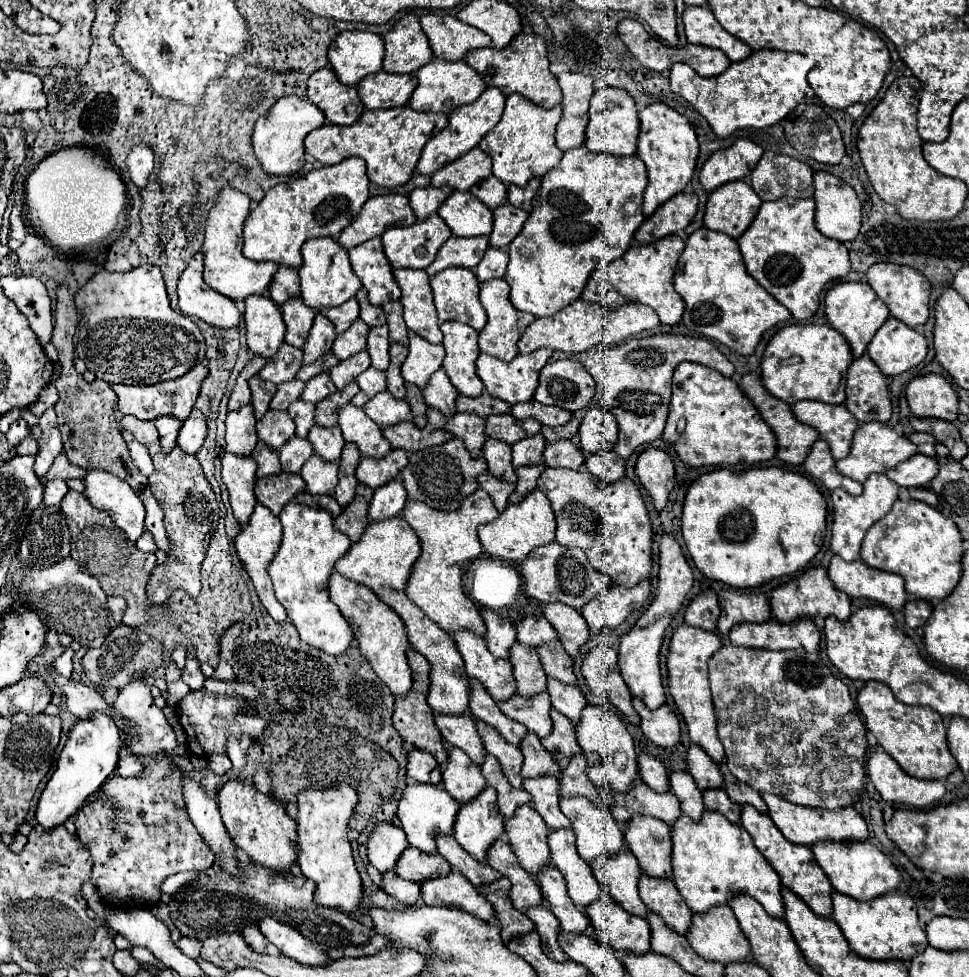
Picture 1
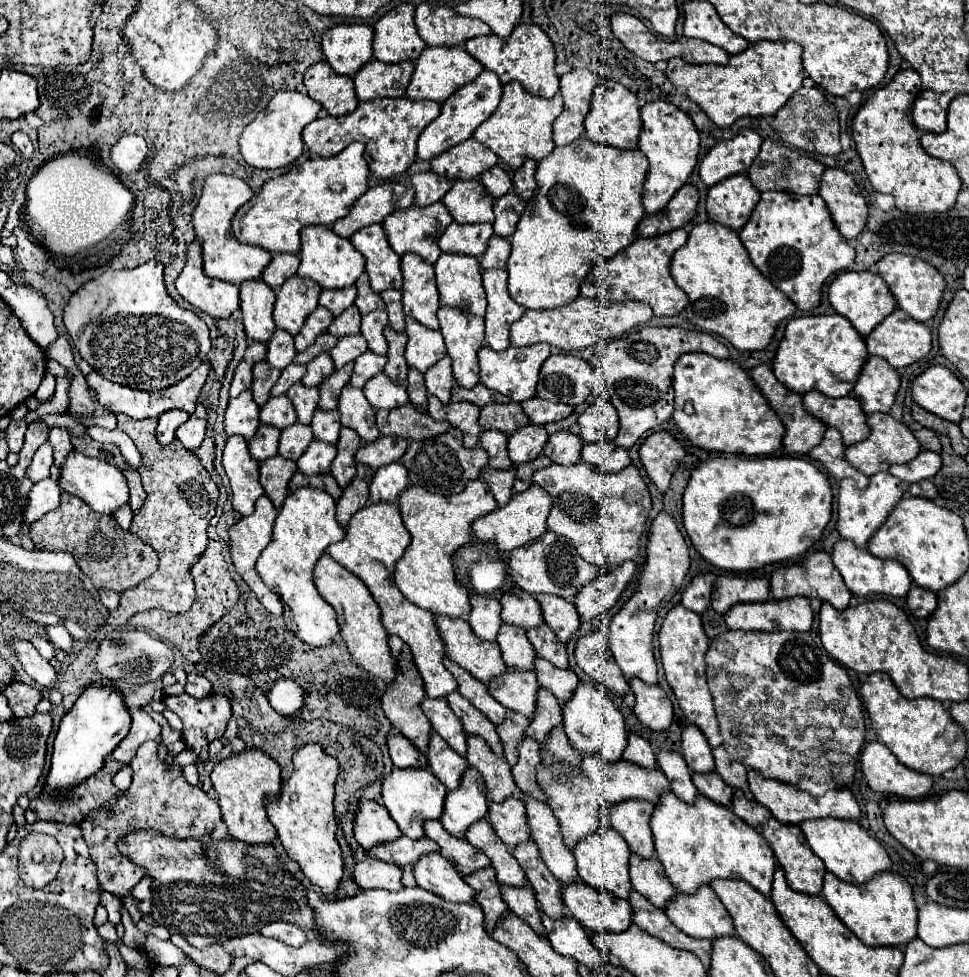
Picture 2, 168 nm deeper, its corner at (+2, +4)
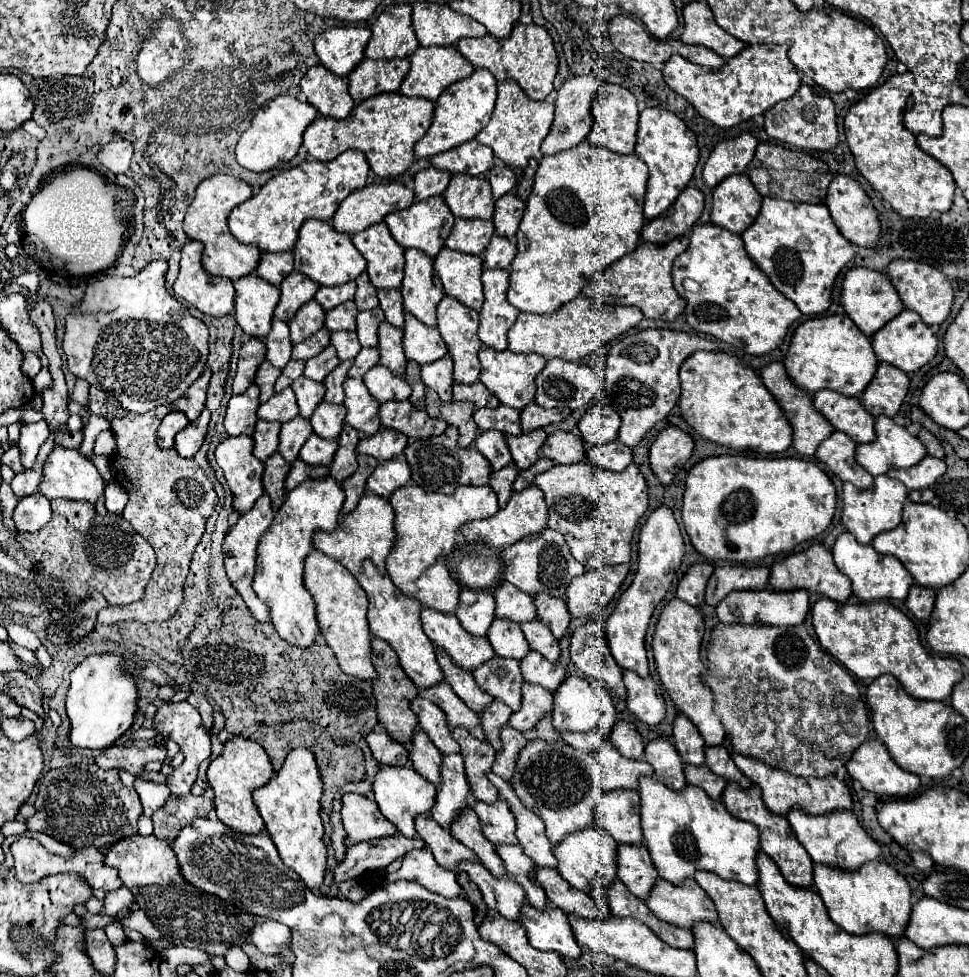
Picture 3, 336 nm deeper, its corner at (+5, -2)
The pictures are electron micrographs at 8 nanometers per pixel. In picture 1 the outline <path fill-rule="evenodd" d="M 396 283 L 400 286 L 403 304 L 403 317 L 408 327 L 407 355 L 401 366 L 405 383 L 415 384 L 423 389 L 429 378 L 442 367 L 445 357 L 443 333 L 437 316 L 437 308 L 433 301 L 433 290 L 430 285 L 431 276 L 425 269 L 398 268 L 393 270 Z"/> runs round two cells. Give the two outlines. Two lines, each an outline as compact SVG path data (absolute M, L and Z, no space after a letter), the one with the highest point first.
M398 268L393 273L401 289L399 300L403 304L403 317L408 331L417 332L430 343L443 344L441 323L430 285L431 276L425 269Z
M409 331L407 355L401 366L405 383L425 388L432 374L442 367L444 357L443 344L430 343L417 332Z

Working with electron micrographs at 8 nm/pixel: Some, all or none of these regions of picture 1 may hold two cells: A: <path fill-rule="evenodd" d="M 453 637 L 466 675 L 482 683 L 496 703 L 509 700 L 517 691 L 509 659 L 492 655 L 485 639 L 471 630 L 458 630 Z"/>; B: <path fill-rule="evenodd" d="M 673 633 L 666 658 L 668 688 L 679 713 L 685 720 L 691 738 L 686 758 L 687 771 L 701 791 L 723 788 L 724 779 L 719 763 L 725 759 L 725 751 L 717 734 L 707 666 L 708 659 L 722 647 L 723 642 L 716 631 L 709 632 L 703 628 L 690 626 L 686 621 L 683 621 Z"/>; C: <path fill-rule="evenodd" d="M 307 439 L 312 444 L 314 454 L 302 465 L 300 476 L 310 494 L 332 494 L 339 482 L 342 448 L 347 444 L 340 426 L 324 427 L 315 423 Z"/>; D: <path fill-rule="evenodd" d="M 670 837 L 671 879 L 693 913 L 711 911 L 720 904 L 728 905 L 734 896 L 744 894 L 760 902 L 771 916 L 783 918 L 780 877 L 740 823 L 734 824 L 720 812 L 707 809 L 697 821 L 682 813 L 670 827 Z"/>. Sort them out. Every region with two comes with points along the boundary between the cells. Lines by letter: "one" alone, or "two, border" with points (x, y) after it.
A: one
B: two, border (691, 743), (699, 745), (718, 763)
C: two, border (314, 453), (328, 461), (336, 461), (338, 463)
D: one

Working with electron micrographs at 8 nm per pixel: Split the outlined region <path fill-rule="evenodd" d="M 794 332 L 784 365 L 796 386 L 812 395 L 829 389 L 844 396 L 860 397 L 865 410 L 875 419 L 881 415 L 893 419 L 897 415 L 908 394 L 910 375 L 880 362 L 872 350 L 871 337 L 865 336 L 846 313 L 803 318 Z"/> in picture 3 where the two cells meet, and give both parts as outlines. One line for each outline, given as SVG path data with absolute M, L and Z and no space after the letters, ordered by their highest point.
M846 313L803 318L794 332L784 365L792 382L809 394L829 389L860 397L875 377L880 360L872 350L871 337L865 336Z
M880 362L875 377L860 395L865 410L877 419L885 415L893 419L899 412L909 390L910 375L900 368Z

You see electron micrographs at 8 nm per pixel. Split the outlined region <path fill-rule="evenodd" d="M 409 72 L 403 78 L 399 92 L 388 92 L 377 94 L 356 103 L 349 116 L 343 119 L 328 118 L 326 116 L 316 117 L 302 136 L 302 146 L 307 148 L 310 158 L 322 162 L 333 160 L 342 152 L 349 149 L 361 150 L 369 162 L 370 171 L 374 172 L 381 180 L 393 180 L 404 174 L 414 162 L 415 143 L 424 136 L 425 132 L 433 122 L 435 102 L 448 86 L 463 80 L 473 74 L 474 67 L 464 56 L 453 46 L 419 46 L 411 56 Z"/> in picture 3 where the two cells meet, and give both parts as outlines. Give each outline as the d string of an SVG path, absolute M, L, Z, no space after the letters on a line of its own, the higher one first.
M419 46L411 56L409 72L403 78L399 87L399 92L408 97L427 98L436 102L437 98L446 90L448 86L463 80L473 74L474 67L464 56L453 46Z
M388 92L377 94L356 103L349 116L343 119L328 118L326 116L316 117L302 136L302 146L307 148L310 158L322 162L333 160L342 152L349 149L361 150L369 162L370 171L374 172L381 180L393 180L404 174L414 162L415 143L424 136L425 132L433 122L435 102L421 97L408 97L400 92Z

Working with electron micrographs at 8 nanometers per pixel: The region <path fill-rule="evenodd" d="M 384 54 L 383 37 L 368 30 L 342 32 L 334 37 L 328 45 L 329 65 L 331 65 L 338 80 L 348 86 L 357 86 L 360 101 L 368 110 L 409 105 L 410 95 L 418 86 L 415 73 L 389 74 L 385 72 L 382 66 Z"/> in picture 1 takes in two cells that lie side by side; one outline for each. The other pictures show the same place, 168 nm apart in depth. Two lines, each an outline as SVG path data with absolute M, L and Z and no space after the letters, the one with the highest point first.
M368 30L345 31L328 45L329 65L338 80L357 86L362 78L383 70L383 37Z
M383 69L362 78L357 92L365 109L388 109L409 105L410 95L416 86L418 80L415 73L389 74Z

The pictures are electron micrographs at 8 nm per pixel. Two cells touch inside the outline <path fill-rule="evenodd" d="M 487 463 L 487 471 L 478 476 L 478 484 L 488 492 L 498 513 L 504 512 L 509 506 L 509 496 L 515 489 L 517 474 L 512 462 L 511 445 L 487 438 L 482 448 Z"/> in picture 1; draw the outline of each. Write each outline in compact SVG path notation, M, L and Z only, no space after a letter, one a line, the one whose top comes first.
M487 438L484 441L482 453L487 463L487 471L492 473L495 478L505 482L517 482L510 444L494 438Z
M485 471L478 476L478 484L480 488L488 492L498 509L498 513L504 512L504 509L509 506L509 496L515 489L515 483L505 482L495 478L489 471Z

